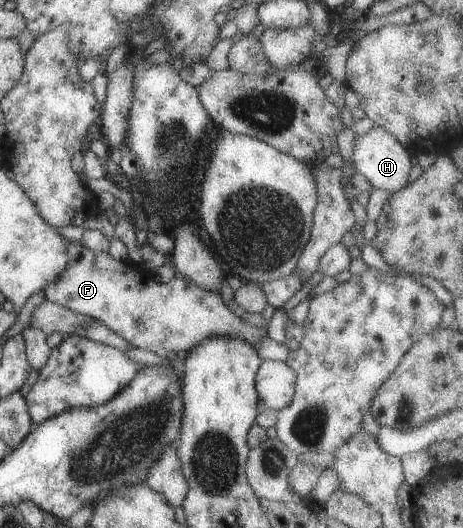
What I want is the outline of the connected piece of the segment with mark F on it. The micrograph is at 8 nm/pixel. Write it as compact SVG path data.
M72 241L68 242L66 249L68 249L67 270L54 283L46 285L44 290L46 299L106 324L114 333L121 335L122 339L126 339L134 347L161 354L168 351L187 353L192 347L196 347L198 343L214 335L234 335L234 337L246 339L246 343L254 346L267 337L266 327L252 325L246 319L234 315L232 311L229 311L219 293L197 287L192 281L184 279L179 274L167 282L152 278L144 279L144 273L136 271L128 262L120 264L108 253L90 251L81 243Z

